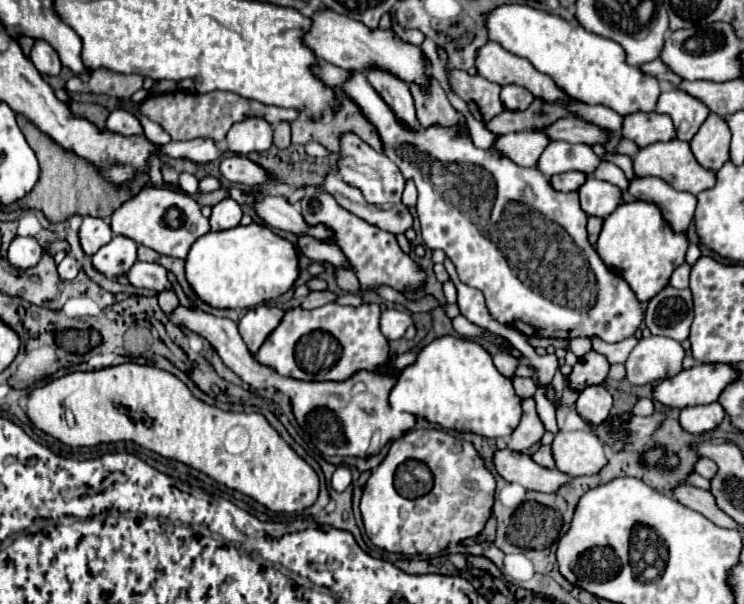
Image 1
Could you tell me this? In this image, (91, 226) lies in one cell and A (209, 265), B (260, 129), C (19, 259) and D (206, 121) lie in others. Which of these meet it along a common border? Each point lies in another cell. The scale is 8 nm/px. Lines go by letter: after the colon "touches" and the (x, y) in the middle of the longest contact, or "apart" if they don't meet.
A: apart
B: apart
C: apart
D: apart

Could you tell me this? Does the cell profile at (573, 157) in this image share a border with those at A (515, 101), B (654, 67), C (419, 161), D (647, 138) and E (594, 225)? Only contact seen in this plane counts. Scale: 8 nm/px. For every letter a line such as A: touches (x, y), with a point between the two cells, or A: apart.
A: apart
B: apart
C: touches (543, 173)
D: apart
E: apart

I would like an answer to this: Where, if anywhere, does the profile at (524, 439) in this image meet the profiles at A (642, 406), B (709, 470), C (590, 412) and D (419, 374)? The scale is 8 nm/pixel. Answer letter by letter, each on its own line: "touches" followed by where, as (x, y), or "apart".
A: apart
B: apart
C: apart
D: touches (520, 417)

